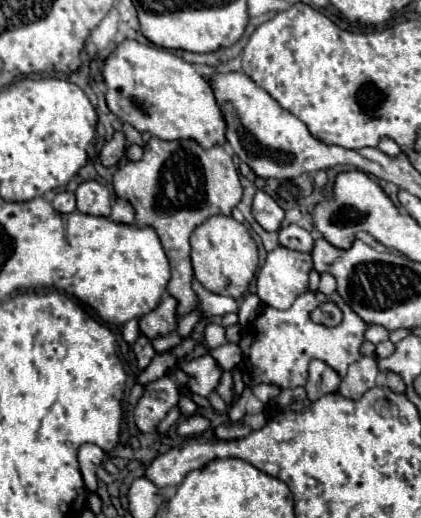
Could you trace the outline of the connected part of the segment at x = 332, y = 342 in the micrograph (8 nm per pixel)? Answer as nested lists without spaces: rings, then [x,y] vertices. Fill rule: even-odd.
[[[305,290],[289,310],[277,310],[271,306],[265,306],[261,314],[241,332],[239,346],[243,350],[243,356],[247,358],[247,368],[251,372],[251,378],[255,384],[275,384],[279,388],[297,388],[305,386],[307,382],[307,366],[313,358],[327,362],[339,376],[343,378],[343,372],[347,372],[349,364],[359,360],[361,344],[365,342],[365,330],[369,324],[363,324],[351,308],[347,308],[345,300],[333,292],[329,296],[313,290]],[[325,300],[335,302],[343,312],[343,322],[335,328],[327,328],[323,324],[315,324],[309,318],[309,312],[323,304]]]

